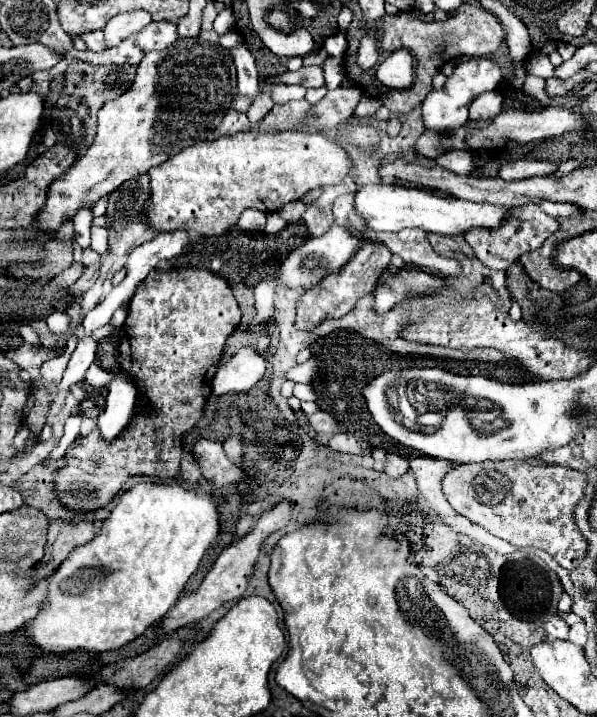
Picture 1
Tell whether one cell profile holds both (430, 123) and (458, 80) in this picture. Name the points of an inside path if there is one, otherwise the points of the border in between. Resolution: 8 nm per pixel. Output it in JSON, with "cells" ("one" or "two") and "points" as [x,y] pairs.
{"cells":"one","points":[[445,122]]}

